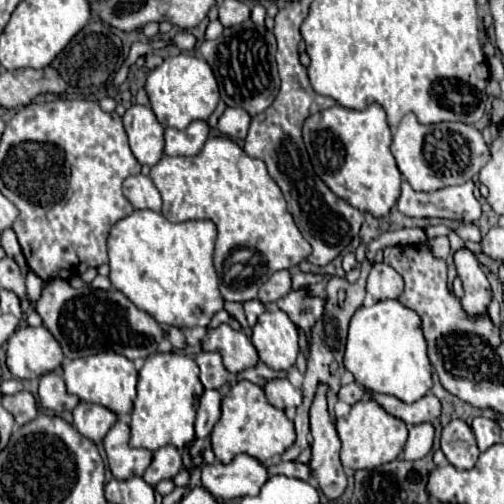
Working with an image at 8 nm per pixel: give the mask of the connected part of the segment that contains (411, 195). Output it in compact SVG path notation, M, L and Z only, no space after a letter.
M403 182L403 190L397 202L399 212L411 218L451 218L461 222L477 222L481 216L481 204L473 196L473 182L459 186L445 186L435 192L417 192Z

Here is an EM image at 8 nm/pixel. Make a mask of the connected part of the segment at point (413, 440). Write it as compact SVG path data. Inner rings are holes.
M429 422L417 424L409 428L409 438L403 450L405 460L419 460L431 452L431 438L433 438L433 426Z

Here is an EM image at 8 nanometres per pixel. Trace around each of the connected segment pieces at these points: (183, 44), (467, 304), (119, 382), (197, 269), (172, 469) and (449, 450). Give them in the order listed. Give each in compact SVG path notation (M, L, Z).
M183 30L183 32L177 32L177 34L173 36L173 44L175 44L179 50L189 52L189 50L195 48L197 40L195 40L195 36L193 36L189 30Z
M467 248L455 252L455 266L457 266L459 278L463 280L463 296L461 296L463 310L469 316L483 318L493 298L487 274L481 270L473 252L469 252Z
M101 352L87 358L69 360L63 366L63 378L69 394L79 396L83 402L93 402L109 408L119 418L127 418L133 410L135 386L137 386L137 370L133 362L115 352Z
M135 210L119 220L109 234L109 280L113 288L121 290L139 310L149 312L161 326L195 328L209 326L215 312L223 308L223 298L217 288L217 272L213 268L213 244L217 228L211 220L187 220L173 224L163 214L153 210Z
M163 446L157 452L153 452L153 462L145 470L143 480L155 486L165 478L173 478L181 468L183 468L181 452L175 446Z
M451 420L441 434L441 450L445 458L459 470L469 470L479 458L473 430L463 420Z

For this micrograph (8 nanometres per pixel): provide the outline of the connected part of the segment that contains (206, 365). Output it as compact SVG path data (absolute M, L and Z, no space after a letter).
M201 352L195 358L197 366L201 368L201 384L205 388L219 390L227 380L227 368L221 362L221 356L217 352Z

